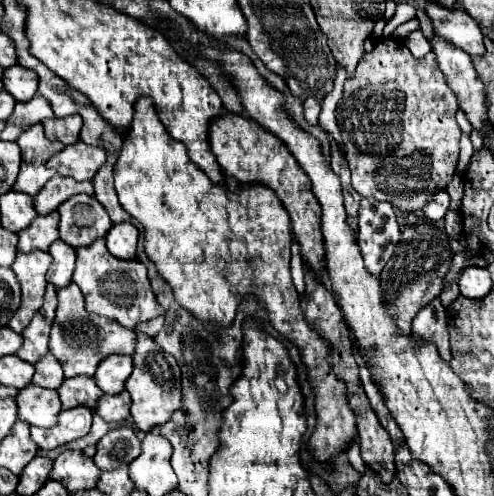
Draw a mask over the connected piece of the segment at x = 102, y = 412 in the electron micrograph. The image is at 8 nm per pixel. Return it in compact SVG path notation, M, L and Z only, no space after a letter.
M122 391L118 395L102 395L98 399L98 405L94 407L94 411L110 423L122 423L126 421L130 415L130 393Z

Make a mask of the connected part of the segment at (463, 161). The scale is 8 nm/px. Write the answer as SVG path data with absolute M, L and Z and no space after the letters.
M462 135L462 139L460 139L460 161L458 161L458 169L456 169L456 175L458 177L462 177L462 173L466 173L472 155L474 155L474 149L472 149L470 137L468 135Z

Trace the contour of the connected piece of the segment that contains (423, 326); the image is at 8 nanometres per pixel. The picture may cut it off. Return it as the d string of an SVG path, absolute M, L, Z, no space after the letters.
M434 299L418 313L412 323L414 339L424 339L438 347L440 357L450 361L450 343L448 343L448 323L446 323L446 309L442 307L440 299Z

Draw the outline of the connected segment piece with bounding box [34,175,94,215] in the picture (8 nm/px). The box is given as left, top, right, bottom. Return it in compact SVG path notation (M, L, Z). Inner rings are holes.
M54 175L44 185L42 193L38 193L34 197L34 209L36 209L38 215L48 215L48 213L56 211L60 203L64 203L66 199L70 199L76 193L94 195L94 187L92 187L90 181L74 181L72 177Z

